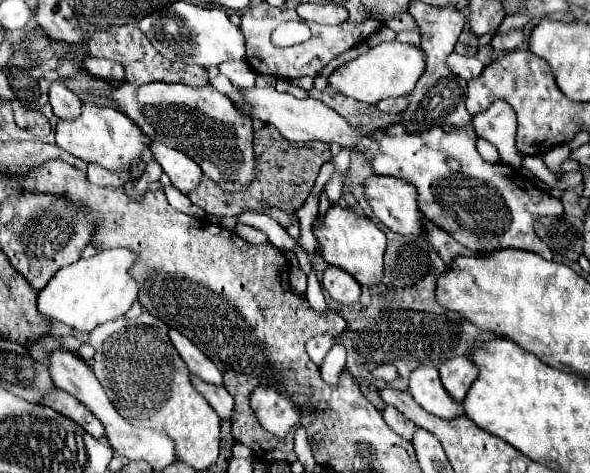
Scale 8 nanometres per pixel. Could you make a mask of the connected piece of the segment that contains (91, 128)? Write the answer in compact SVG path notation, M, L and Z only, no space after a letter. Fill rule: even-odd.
M84 104L84 114L80 114L74 122L58 120L56 126L56 144L64 148L68 154L84 160L86 164L98 164L106 170L130 170L142 160L142 152L148 148L150 140L142 134L142 130L120 110L108 106Z

